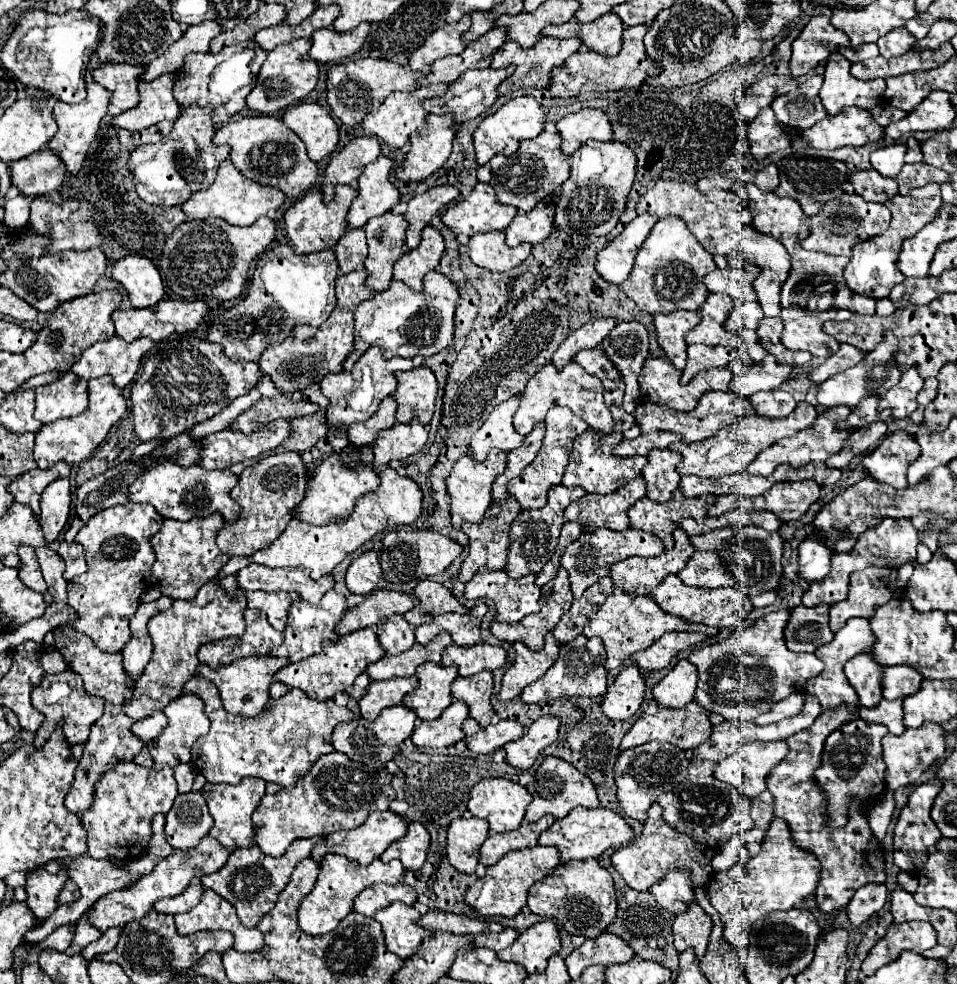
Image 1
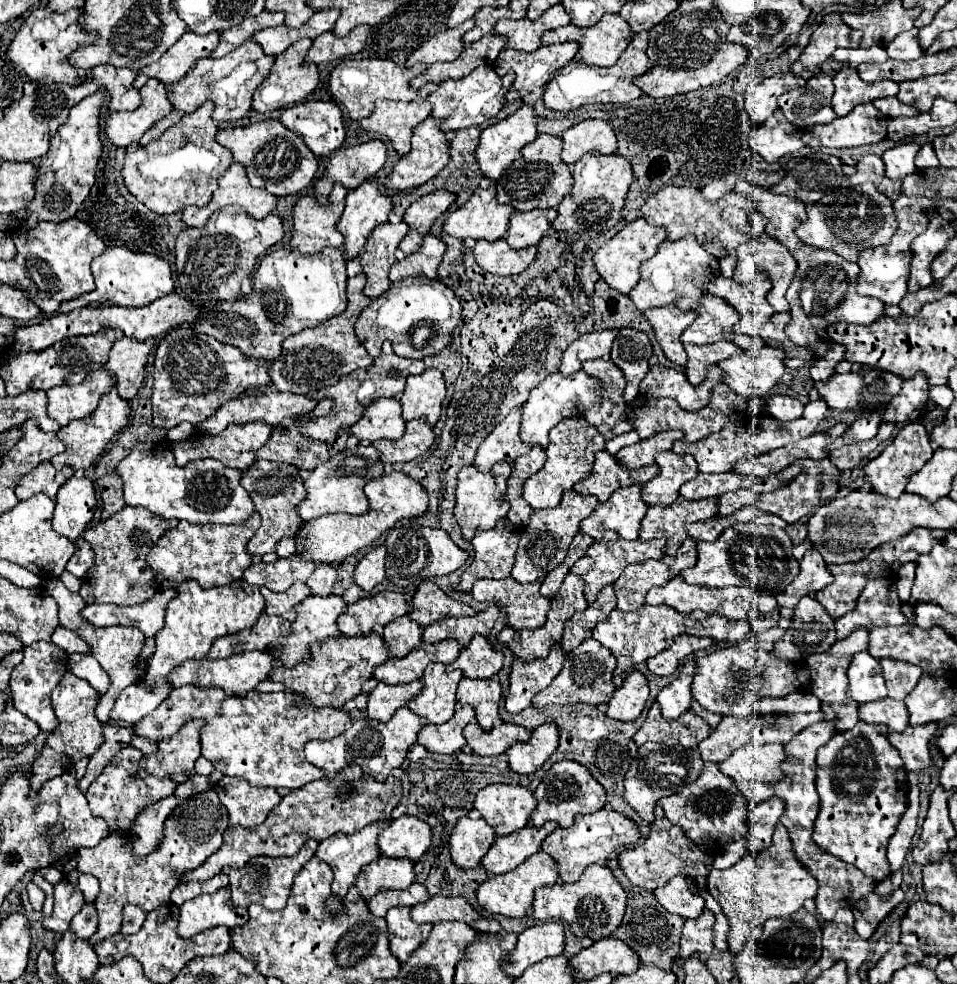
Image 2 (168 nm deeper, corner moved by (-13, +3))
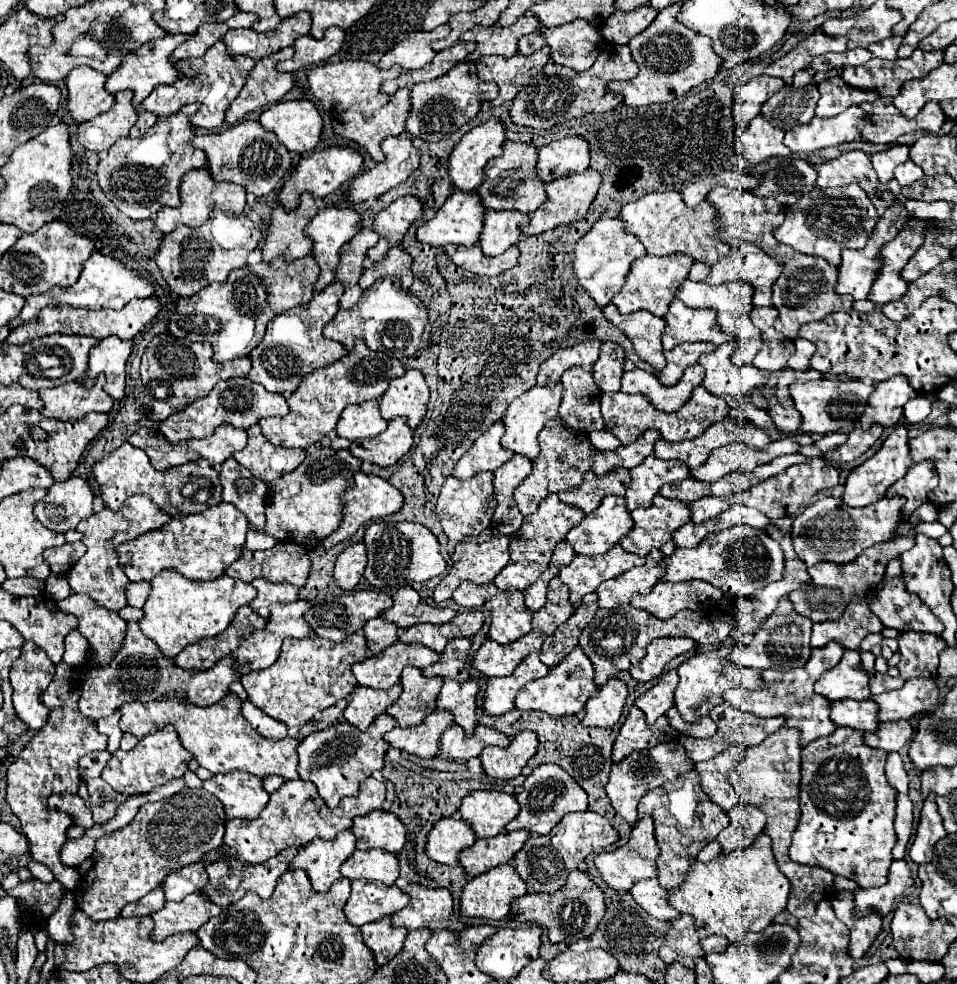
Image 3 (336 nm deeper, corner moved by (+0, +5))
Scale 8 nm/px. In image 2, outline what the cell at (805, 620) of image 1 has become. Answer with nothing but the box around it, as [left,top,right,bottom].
[774,596,836,662]

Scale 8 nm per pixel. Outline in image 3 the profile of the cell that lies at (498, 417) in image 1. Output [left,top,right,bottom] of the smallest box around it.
[453,420,513,480]

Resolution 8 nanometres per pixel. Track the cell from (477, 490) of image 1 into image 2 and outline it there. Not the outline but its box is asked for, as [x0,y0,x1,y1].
[454,462,512,542]

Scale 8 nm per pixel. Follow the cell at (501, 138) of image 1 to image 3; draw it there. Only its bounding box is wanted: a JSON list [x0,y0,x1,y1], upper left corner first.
[449,118,505,192]

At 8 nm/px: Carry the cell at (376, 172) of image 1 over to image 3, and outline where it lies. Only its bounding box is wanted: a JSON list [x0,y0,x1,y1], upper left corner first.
[307,208,361,292]

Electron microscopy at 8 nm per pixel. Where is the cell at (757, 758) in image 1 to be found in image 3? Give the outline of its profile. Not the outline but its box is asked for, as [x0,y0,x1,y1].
[695,744,747,812]

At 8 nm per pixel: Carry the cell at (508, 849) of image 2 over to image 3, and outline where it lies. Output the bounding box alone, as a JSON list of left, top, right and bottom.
[459,830,529,876]

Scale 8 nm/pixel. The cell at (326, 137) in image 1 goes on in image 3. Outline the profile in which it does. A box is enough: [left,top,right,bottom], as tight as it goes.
[259,100,323,154]

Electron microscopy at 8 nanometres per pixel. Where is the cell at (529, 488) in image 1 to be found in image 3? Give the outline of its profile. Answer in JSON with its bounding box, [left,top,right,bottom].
[515,418,597,516]

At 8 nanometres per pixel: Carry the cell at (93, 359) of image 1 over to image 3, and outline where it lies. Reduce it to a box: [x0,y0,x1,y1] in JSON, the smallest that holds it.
[79,336,131,400]

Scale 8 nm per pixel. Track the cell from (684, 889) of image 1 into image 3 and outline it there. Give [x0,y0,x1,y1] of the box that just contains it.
[629,878,679,922]

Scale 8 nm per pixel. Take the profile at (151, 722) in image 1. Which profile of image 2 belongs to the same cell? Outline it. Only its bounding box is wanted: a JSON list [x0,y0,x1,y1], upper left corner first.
[134,686,350,790]

